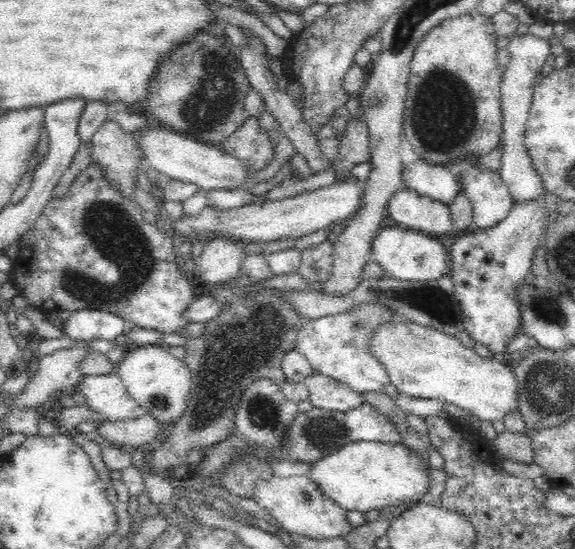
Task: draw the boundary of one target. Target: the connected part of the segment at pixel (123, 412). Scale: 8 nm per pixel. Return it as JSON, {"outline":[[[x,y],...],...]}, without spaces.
{"outline":[[[118,373],[106,375],[87,375],[81,381],[79,391],[82,392],[86,405],[95,413],[102,416],[103,421],[119,422],[134,418],[139,418],[146,414],[145,409],[139,407],[129,396],[124,382]]]}

